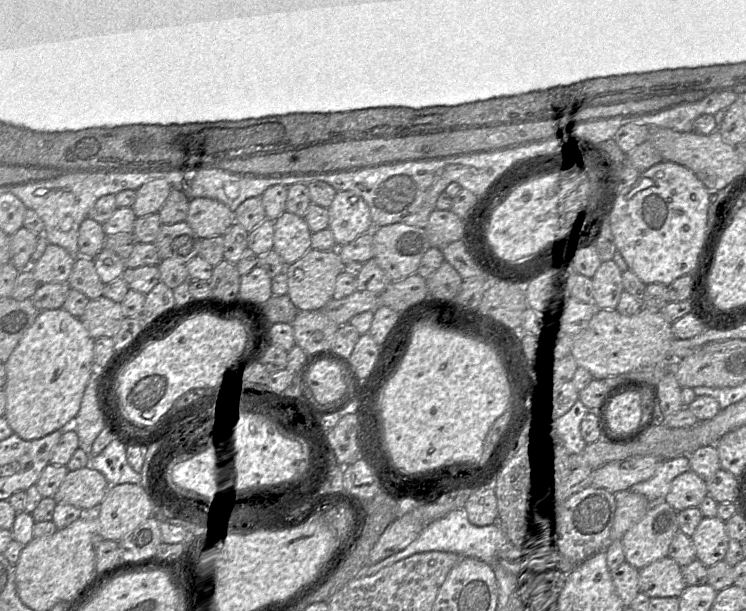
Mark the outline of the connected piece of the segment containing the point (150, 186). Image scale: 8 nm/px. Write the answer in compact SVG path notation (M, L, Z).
M162 180L149 182L136 191L131 209L137 218L157 214L171 191L170 186Z

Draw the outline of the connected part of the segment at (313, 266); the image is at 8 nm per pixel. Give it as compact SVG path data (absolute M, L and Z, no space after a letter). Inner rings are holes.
M310 249L302 259L288 267L286 273L289 278L288 296L301 311L315 312L325 308L333 298L336 280L345 270L345 266L337 250Z

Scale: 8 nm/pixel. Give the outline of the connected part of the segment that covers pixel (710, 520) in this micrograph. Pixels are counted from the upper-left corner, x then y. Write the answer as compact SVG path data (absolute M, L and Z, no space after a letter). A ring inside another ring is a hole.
M703 517L691 536L696 559L709 567L722 561L728 549L730 538L726 521L718 517Z

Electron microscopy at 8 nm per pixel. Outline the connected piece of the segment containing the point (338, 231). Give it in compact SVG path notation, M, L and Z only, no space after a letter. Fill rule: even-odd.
M337 192L328 210L329 229L338 246L353 242L373 230L369 207L354 192Z

